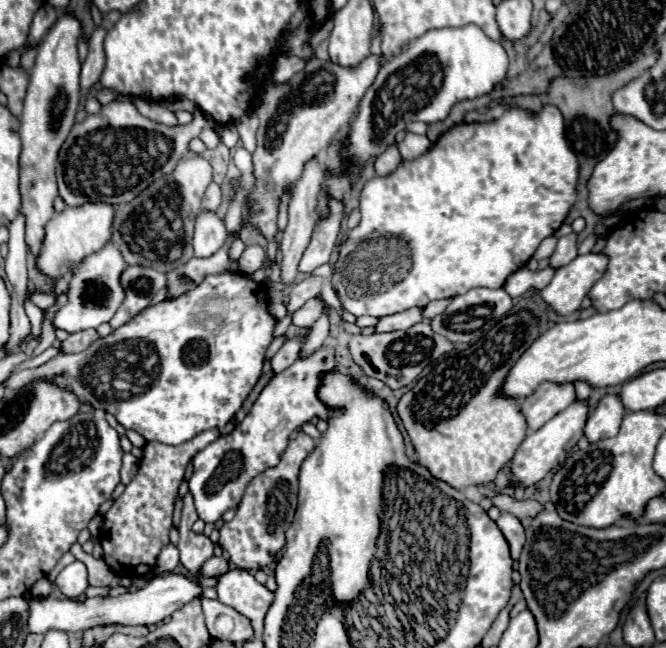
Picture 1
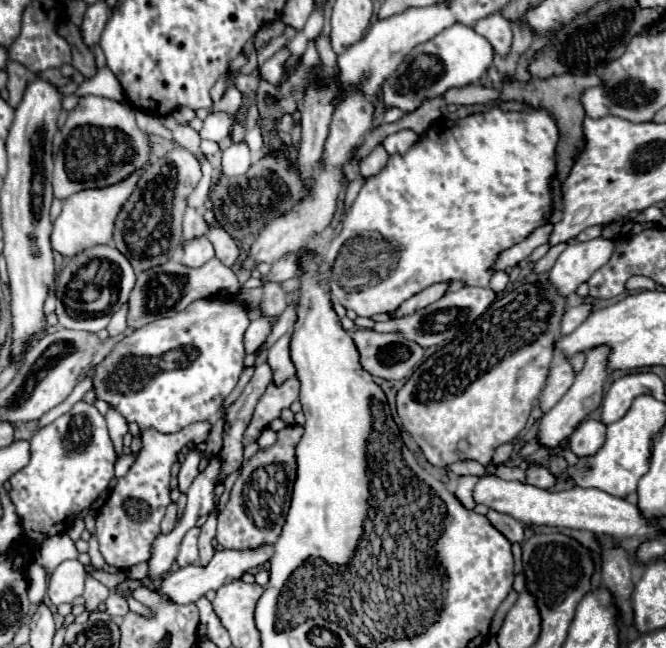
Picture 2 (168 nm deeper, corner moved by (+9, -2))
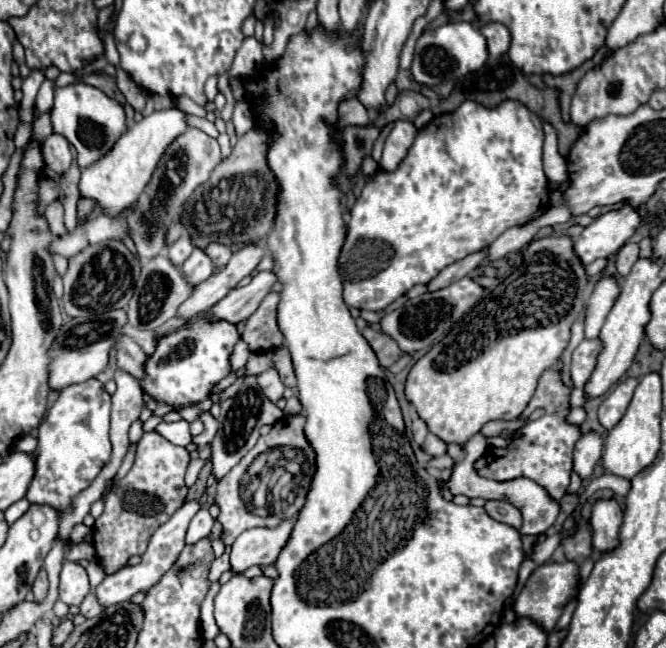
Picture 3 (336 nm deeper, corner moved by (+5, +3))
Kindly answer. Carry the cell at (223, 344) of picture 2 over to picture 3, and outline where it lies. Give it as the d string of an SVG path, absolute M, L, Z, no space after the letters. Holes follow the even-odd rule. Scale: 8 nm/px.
M201 315L175 333L159 339L155 355L149 357L145 365L147 379L139 381L143 391L147 391L153 399L173 407L187 407L209 397L209 389L231 373L229 355L241 335L237 333L237 327L227 325L227 321L219 321L219 325L203 325L203 317L207 315Z

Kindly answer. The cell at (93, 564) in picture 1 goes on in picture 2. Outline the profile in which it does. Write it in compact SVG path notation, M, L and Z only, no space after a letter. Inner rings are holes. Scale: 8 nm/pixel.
M89 574L87 580L85 580L85 592L83 592L87 610L97 610L97 606L99 606L101 602L105 602L107 596L109 596L109 588L105 588L99 580L95 580L95 578Z

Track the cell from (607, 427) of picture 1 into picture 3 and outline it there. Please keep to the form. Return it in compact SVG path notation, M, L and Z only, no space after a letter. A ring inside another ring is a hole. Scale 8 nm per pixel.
M585 433L577 443L575 443L575 453L573 453L573 471L581 479L589 479L595 471L595 465L601 459L603 451L603 437L599 433Z

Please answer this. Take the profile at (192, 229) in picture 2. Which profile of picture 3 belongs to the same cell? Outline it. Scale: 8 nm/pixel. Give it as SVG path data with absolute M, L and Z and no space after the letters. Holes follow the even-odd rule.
M187 233L183 237L179 237L171 247L169 247L169 259L175 267L181 267L187 257L191 255L193 251L193 245L191 245L191 237L187 237Z

